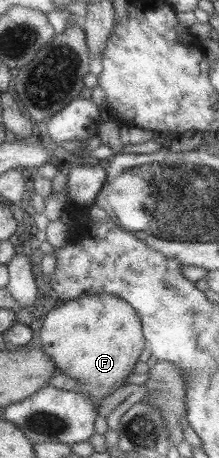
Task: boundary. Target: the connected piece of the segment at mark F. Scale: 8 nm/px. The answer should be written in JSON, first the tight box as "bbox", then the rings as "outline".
{"bbox":[39,293,146,410],"outline":[[[95,293],[58,302],[48,311],[41,323],[39,343],[43,354],[52,360],[56,371],[75,379],[75,383],[80,387],[79,392],[90,398],[96,410],[102,399],[122,386],[124,379],[132,373],[138,355],[146,347],[138,314],[130,304],[109,293]]]}

